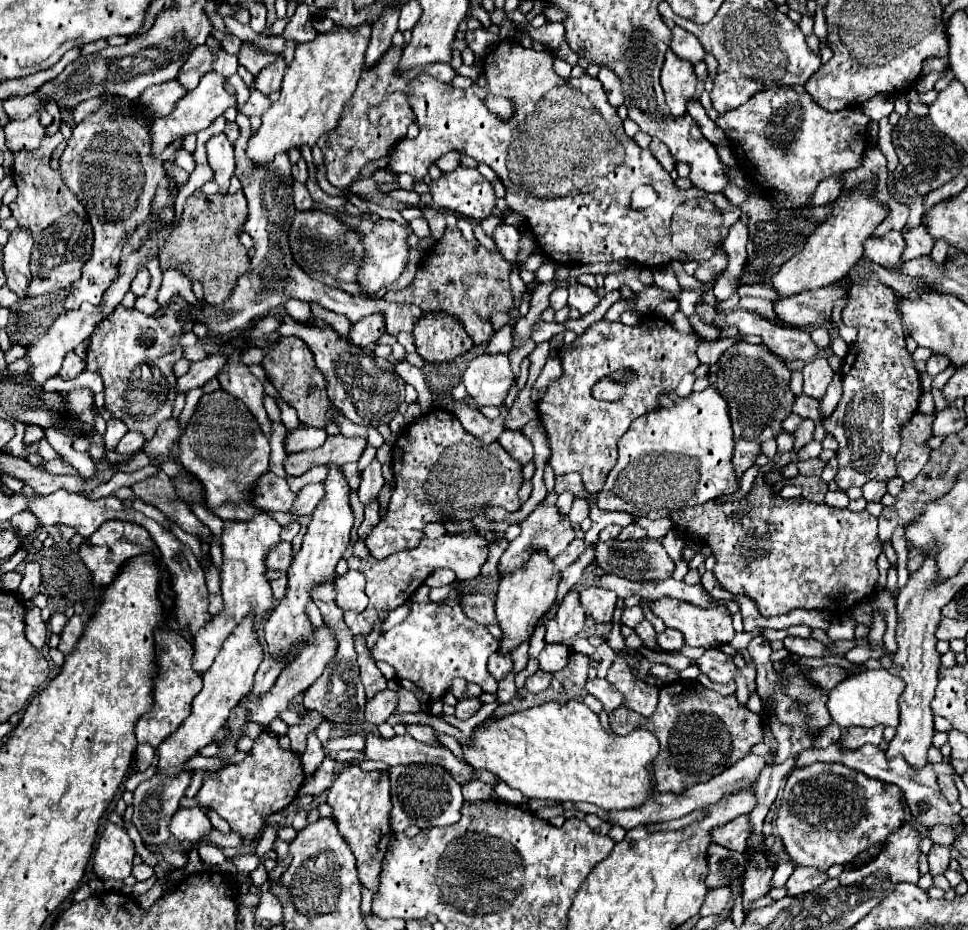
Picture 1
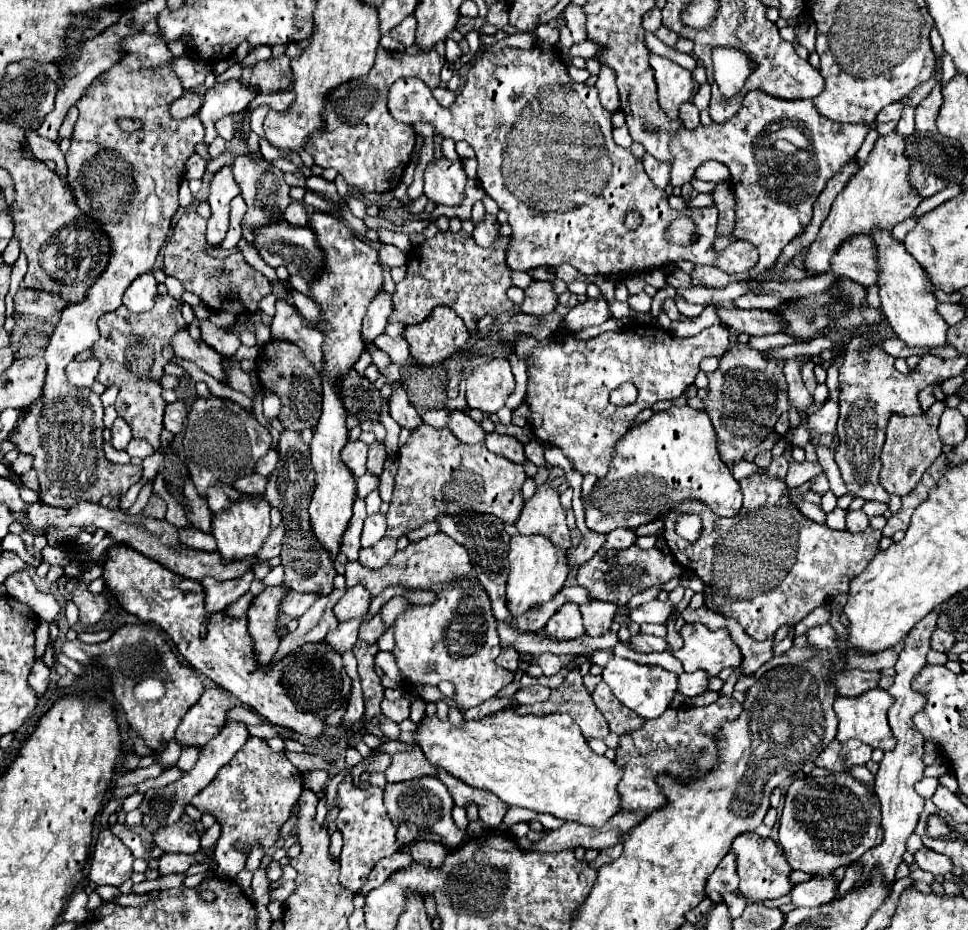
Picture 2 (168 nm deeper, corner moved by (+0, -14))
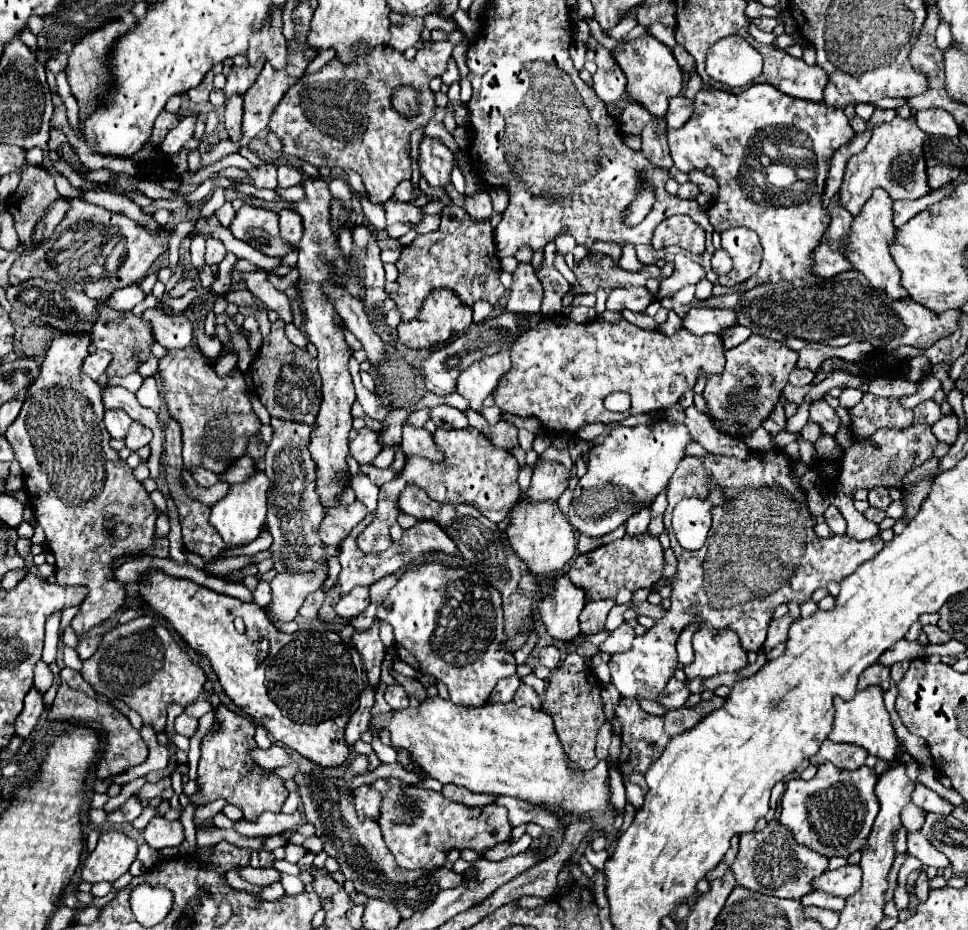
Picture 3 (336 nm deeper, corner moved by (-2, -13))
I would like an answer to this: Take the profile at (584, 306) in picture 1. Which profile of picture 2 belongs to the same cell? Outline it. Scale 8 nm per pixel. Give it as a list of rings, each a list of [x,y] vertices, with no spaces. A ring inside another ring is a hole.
[[[605,297],[599,299],[587,299],[583,303],[577,303],[577,307],[573,307],[567,315],[565,315],[565,323],[567,329],[571,333],[581,331],[585,327],[595,327],[601,325],[603,321],[609,319],[609,309],[607,309],[607,301]]]

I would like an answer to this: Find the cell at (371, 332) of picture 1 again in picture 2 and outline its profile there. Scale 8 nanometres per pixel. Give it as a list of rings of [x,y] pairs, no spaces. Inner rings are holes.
[[[381,291],[369,305],[367,309],[367,317],[363,319],[363,343],[365,345],[373,345],[375,337],[385,333],[387,327],[387,319],[391,315],[391,299],[389,295],[385,295],[385,291]]]

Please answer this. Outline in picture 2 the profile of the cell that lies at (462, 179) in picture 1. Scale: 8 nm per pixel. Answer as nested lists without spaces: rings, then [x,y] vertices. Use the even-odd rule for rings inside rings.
[[[431,161],[425,171],[425,195],[435,205],[459,207],[465,199],[467,175],[461,161]]]

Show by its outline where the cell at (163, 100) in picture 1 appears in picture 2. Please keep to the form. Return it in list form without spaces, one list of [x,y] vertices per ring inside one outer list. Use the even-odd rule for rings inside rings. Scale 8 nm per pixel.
[[[185,91],[179,99],[175,99],[175,103],[171,103],[169,115],[173,119],[185,119],[187,115],[195,115],[199,107],[201,107],[201,95]]]

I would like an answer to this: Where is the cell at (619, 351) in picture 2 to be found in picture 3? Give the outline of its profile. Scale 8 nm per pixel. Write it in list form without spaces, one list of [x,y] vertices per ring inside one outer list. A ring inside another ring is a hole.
[[[555,314],[545,318],[541,326],[527,330],[511,348],[511,368],[505,378],[497,384],[493,392],[495,404],[517,416],[537,416],[537,420],[551,432],[569,432],[575,434],[581,426],[591,422],[615,422],[631,414],[657,412],[671,408],[687,390],[691,390],[701,376],[709,380],[715,374],[721,374],[725,366],[723,344],[717,334],[693,336],[687,330],[679,330],[673,336],[665,336],[659,330],[641,330],[627,320],[609,324],[601,318],[585,324],[577,324],[567,316]],[[611,392],[627,392],[631,396],[631,408],[623,414],[609,412],[603,406],[603,400]]]

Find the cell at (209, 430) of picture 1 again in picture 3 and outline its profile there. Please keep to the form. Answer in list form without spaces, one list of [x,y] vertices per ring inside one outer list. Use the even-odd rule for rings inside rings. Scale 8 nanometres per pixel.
[[[187,346],[185,350],[167,352],[159,360],[157,376],[161,390],[165,390],[163,398],[169,406],[169,416],[181,424],[185,468],[203,466],[221,474],[235,458],[245,454],[249,434],[259,434],[261,422],[251,410],[249,394],[239,368],[227,376],[217,376],[215,372],[213,364],[225,354],[227,352],[221,352],[211,360],[197,346]]]

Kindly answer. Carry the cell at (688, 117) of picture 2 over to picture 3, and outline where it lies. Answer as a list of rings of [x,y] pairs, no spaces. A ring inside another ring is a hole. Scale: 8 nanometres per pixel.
[[[677,96],[669,100],[669,110],[665,114],[669,128],[683,126],[693,114],[693,100],[687,100],[685,96]]]

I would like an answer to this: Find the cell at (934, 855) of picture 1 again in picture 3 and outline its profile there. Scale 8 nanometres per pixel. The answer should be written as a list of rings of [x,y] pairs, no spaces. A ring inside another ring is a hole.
[[[919,830],[907,834],[907,852],[911,856],[919,858],[925,866],[935,866],[941,870],[945,870],[949,866],[949,860],[945,858],[945,854],[939,854]]]

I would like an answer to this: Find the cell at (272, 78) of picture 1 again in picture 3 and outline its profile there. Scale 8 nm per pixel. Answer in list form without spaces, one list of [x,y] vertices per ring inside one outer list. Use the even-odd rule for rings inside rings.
[[[273,10],[273,18],[269,18],[269,26],[265,30],[257,30],[253,38],[249,40],[249,62],[255,62],[259,56],[265,56],[267,62],[275,70],[285,68],[287,62],[287,42],[283,36],[283,20],[281,20],[281,10]]]

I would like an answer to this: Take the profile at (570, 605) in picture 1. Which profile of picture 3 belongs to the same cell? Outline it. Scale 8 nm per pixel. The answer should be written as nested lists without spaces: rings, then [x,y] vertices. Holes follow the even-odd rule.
[[[557,574],[551,586],[553,590],[543,596],[541,606],[537,606],[541,620],[555,640],[573,640],[581,634],[577,618],[585,606],[585,592],[579,586],[573,586],[567,574]]]

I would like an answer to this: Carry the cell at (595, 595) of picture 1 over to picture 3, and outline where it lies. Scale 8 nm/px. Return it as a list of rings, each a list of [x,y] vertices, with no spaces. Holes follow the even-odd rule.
[[[599,600],[587,602],[579,614],[579,626],[583,634],[597,634],[603,630],[609,610],[615,606],[615,600]]]

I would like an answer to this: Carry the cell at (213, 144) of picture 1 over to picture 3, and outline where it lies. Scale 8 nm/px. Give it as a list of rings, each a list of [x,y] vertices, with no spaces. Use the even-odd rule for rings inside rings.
[[[207,238],[207,252],[205,252],[205,264],[207,266],[213,266],[213,264],[221,264],[221,260],[225,258],[227,250],[225,246],[215,240],[215,238]]]

